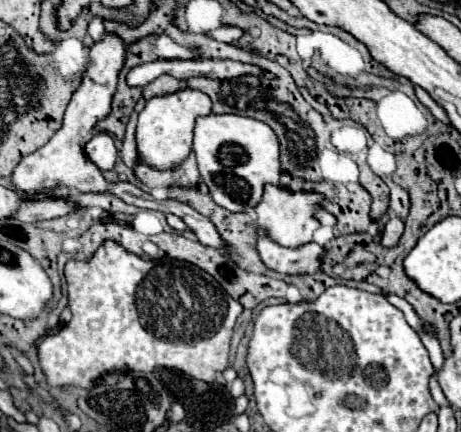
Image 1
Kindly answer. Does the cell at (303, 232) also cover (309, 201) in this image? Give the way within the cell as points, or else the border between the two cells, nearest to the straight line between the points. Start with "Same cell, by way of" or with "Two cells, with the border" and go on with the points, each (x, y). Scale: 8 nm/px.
Same cell, by way of (297, 230)

